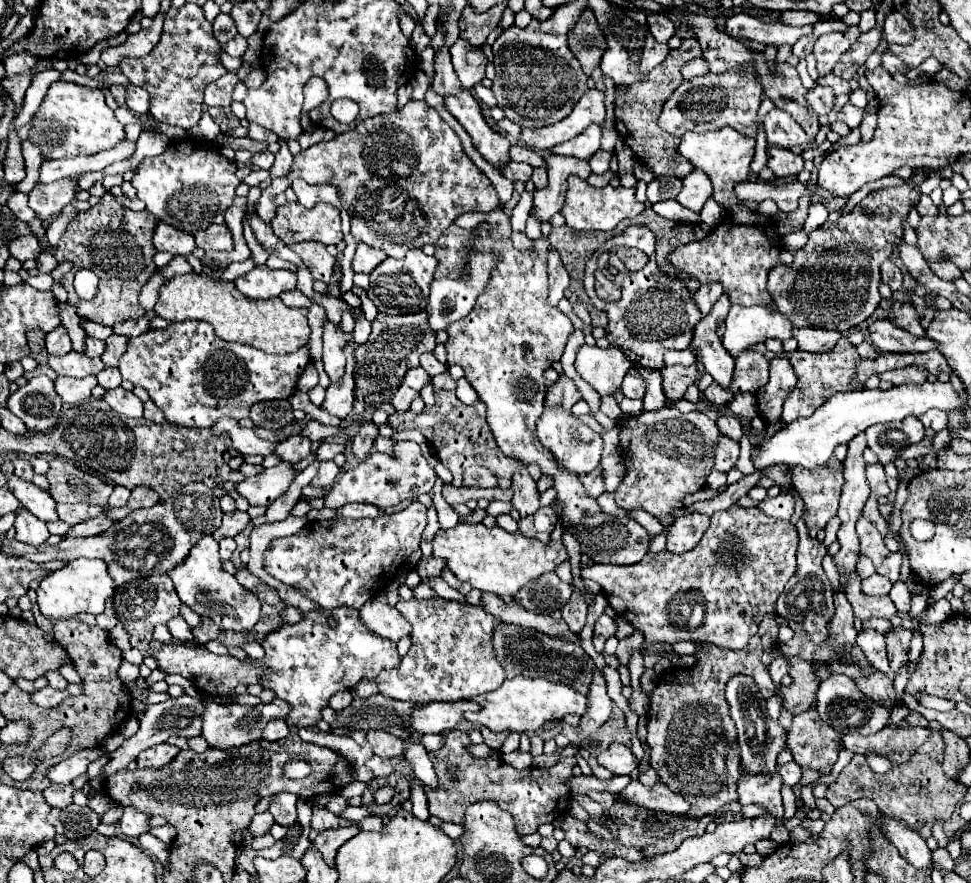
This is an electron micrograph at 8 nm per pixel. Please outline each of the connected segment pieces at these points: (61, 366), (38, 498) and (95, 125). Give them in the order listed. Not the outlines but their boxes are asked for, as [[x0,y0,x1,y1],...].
[[48,352,104,378],[8,474,58,522],[28,82,126,160]]

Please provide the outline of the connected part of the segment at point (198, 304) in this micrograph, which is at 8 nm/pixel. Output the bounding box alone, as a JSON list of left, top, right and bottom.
[154,274,310,354]

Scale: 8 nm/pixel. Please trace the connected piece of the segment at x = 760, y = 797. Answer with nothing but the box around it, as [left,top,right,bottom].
[738,774,784,821]

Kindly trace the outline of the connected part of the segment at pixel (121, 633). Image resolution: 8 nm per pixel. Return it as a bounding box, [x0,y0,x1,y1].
[110,624,128,650]

